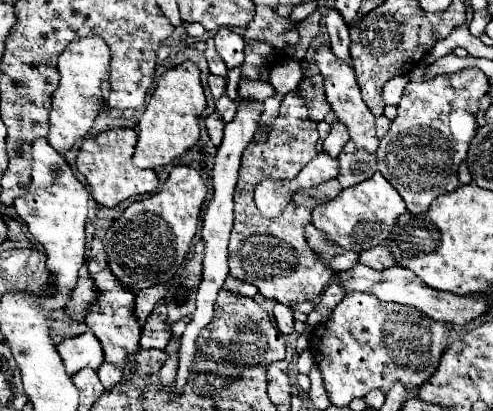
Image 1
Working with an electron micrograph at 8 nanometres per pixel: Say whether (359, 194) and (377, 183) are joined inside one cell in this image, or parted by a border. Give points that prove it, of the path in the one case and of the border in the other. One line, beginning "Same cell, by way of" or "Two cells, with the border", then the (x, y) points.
Same cell, by way of (358, 192)

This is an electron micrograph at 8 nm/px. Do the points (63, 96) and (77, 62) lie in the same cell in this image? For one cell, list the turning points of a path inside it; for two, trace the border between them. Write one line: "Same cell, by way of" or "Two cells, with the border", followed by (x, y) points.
Same cell, by way of (76, 79)

